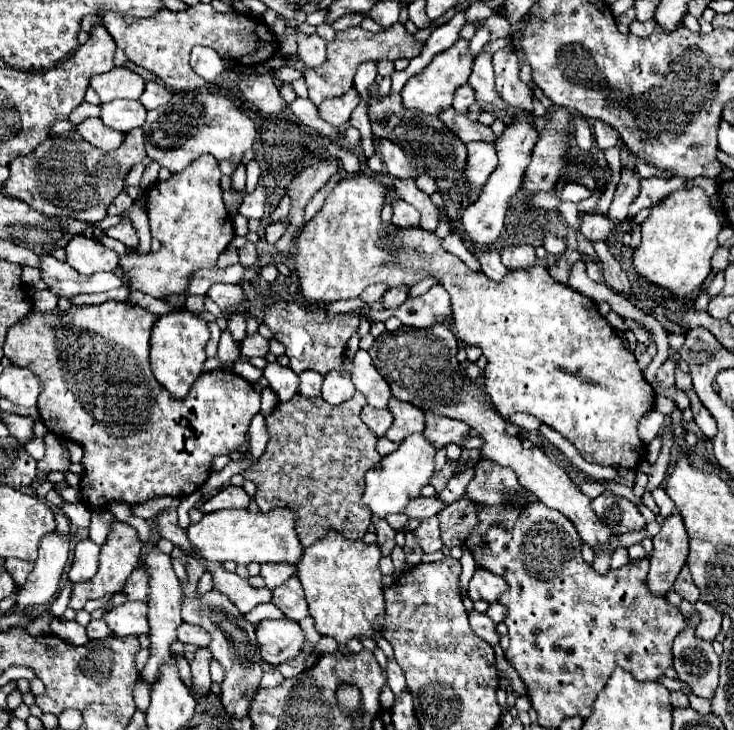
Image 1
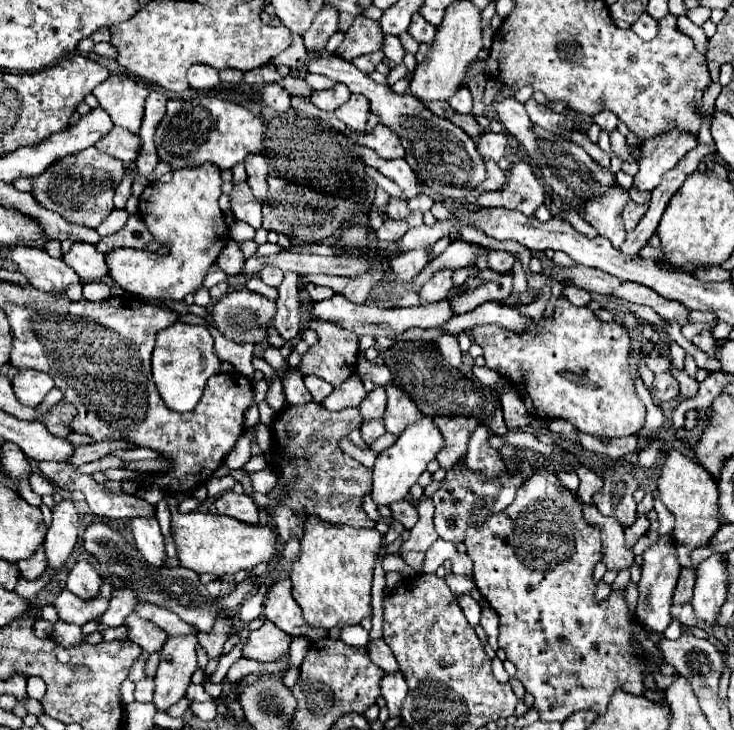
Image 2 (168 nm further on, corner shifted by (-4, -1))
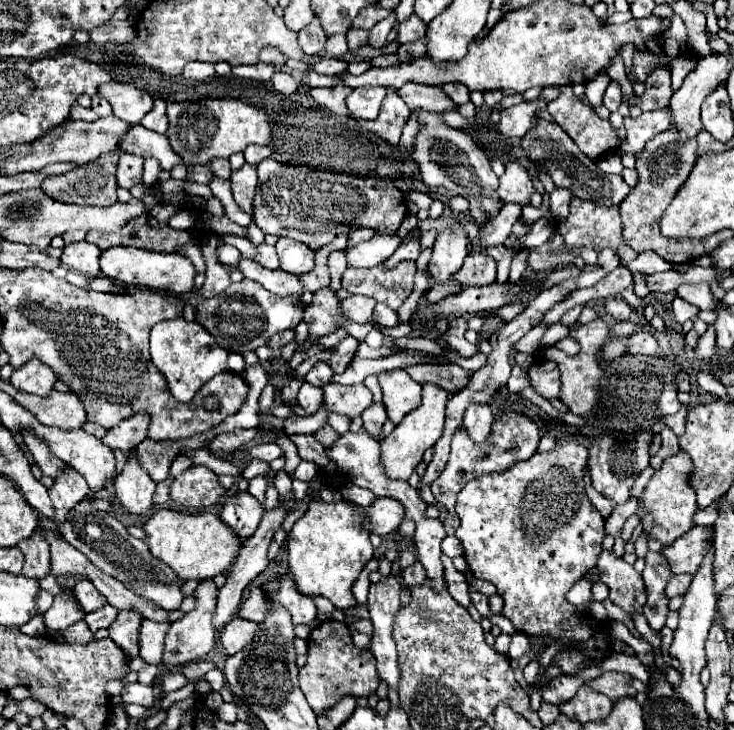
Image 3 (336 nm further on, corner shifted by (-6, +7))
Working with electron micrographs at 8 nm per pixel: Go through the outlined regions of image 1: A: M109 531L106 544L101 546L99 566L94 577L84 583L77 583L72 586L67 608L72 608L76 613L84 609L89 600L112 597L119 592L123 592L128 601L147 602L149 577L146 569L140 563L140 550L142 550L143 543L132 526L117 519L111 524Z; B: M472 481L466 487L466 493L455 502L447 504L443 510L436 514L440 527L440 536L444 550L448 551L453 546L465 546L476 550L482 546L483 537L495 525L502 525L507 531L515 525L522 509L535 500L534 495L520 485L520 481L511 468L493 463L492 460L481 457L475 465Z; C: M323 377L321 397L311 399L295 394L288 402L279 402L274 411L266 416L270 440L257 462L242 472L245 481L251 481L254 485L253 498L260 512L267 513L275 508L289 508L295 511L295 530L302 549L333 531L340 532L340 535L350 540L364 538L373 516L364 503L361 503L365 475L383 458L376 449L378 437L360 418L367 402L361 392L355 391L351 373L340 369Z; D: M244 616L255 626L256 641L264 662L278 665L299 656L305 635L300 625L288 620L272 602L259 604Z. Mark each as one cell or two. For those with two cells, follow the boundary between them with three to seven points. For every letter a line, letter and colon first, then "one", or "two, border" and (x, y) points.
A: two, border (140, 565), (126, 578), (121, 589), (122, 591)
B: two, border (466, 492), (467, 496), (477, 507), (477, 522), (472, 533), (464, 541), (465, 543)
C: two, border (355, 391), (348, 399), (336, 405), (332, 405), (321, 398)
D: two, border (285, 618), (266, 618), (254, 625)

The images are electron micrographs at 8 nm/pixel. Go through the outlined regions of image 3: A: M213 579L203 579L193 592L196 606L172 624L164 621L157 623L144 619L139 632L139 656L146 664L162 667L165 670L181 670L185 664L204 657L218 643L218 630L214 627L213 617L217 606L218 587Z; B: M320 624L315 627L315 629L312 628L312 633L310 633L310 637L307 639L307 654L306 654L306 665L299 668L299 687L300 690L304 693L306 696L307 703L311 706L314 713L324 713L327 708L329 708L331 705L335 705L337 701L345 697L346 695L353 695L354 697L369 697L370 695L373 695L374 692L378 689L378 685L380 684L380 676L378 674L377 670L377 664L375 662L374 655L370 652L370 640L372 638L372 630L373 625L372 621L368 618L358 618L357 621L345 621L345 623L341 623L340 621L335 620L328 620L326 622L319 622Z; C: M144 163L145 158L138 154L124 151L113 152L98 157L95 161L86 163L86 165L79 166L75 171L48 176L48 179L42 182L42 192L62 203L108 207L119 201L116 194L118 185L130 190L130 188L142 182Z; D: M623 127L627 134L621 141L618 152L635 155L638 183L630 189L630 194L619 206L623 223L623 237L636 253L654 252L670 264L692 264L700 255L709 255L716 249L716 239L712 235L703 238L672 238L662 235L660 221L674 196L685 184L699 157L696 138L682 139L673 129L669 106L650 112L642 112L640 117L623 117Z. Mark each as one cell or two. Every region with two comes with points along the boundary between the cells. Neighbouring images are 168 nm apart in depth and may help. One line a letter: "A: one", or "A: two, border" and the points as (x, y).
A: two, border (171, 624), (164, 635), (161, 658), (162, 666)
B: two, border (345, 623), (353, 644), (360, 648), (368, 648)
C: two, border (119, 152), (115, 173), (117, 185)
D: two, border (672, 128), (652, 136), (635, 156)

